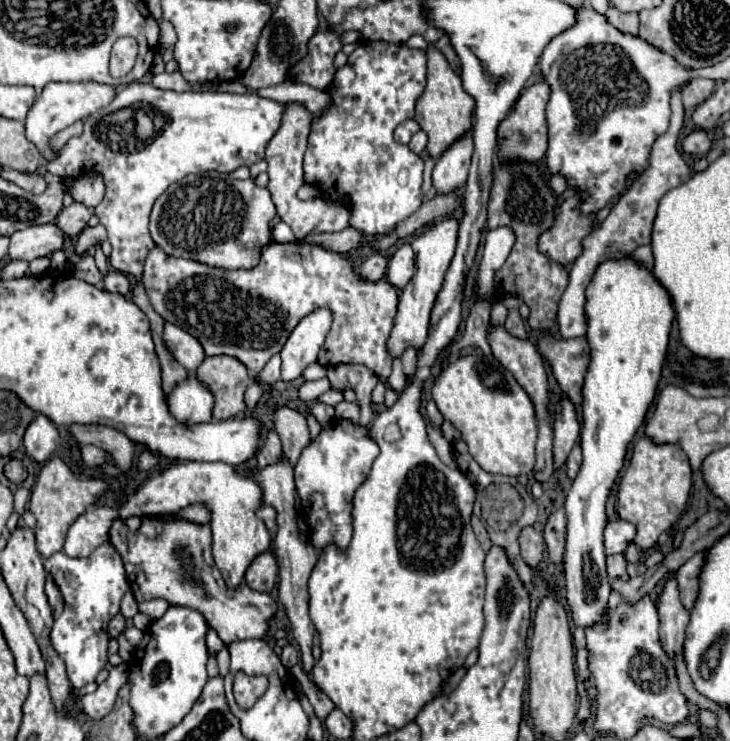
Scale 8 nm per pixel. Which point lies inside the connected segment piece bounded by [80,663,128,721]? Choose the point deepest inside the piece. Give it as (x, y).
(96, 705)

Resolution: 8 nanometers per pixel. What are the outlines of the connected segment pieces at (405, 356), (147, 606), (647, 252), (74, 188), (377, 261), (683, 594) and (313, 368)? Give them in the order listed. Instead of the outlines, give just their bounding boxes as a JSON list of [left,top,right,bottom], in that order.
[[402,347,418,377],[138,599,168,621],[632,245,652,269],[64,173,104,209],[356,253,386,281],[676,553,704,609],[302,363,326,381]]

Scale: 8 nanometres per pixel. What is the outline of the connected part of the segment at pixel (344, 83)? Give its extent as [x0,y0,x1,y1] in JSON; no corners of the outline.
[304,43,428,237]

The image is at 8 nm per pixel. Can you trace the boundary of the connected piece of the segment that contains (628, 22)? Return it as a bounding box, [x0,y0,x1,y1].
[606,7,638,35]

